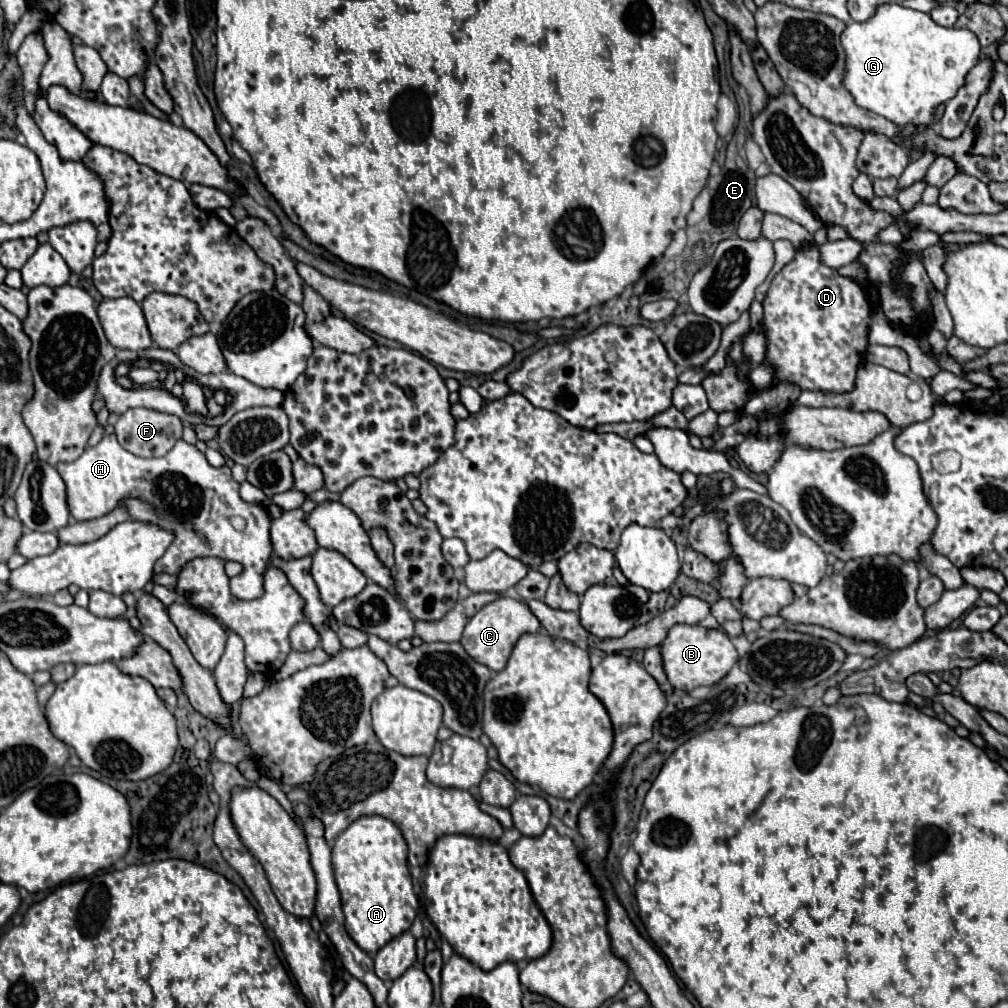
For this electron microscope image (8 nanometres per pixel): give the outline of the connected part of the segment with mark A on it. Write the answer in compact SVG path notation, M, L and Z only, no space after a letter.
M383 816L357 818L333 844L333 870L343 902L345 930L369 956L411 928L419 902L411 884L407 844L391 820Z

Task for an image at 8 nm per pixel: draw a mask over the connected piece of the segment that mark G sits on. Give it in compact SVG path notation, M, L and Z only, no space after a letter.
M881 4L869 20L849 22L841 34L841 46L845 48L843 86L851 92L855 104L891 120L897 126L905 126L909 122L917 126L931 124L937 106L953 98L965 84L965 76L977 64L981 48L973 32L939 26L929 14L899 4Z

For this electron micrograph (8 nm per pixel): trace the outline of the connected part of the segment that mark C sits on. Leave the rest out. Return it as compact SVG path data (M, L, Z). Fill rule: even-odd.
M499 596L495 602L489 602L485 608L481 608L465 626L463 636L461 636L461 646L467 650L471 658L477 662L485 664L487 668L499 672L505 668L509 654L519 640L519 636L527 632L537 632L541 630L541 622L529 612L529 606L521 598L511 598L511 596Z

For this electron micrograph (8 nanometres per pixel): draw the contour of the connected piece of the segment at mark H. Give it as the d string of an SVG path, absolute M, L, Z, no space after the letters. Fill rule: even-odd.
M105 434L97 446L89 446L75 462L61 462L57 464L57 472L61 474L65 486L67 486L67 506L75 520L93 520L107 512L111 512L117 504L125 504L131 510L131 518L159 524L161 528L173 530L175 540L167 548L167 552L157 560L155 572L157 574L177 574L189 560L193 558L205 558L205 556L217 556L221 560L235 560L243 566L243 571L230 579L230 590L233 596L241 600L255 600L263 596L263 574L269 568L271 560L271 538L269 538L269 526L271 518L267 508L243 502L239 496L239 482L233 480L229 466L213 468L205 454L199 452L193 444L187 444L185 440L179 440L165 456L161 458L141 458L131 452L127 452L115 438L115 434ZM240 517L245 526L231 526L231 518Z

